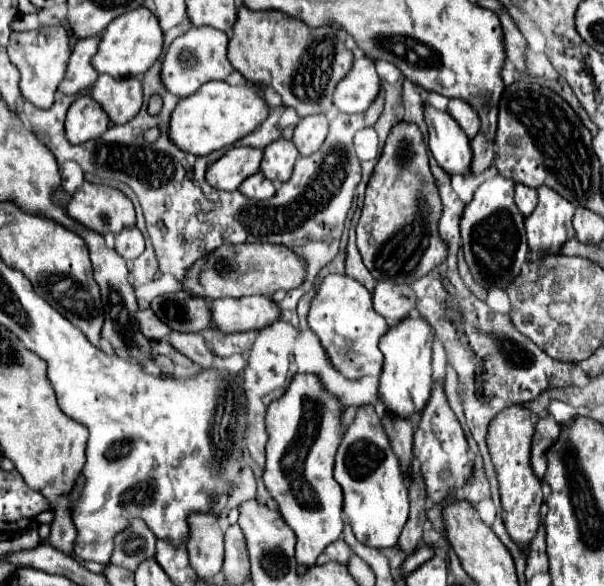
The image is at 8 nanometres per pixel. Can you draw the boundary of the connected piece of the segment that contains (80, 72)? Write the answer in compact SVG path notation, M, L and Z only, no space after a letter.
M89 37L85 41L75 43L73 55L67 65L65 79L59 85L59 91L63 95L77 95L79 91L91 87L97 81L99 73L93 69L91 57L93 57L93 53L97 53L99 41L101 41L101 37Z

